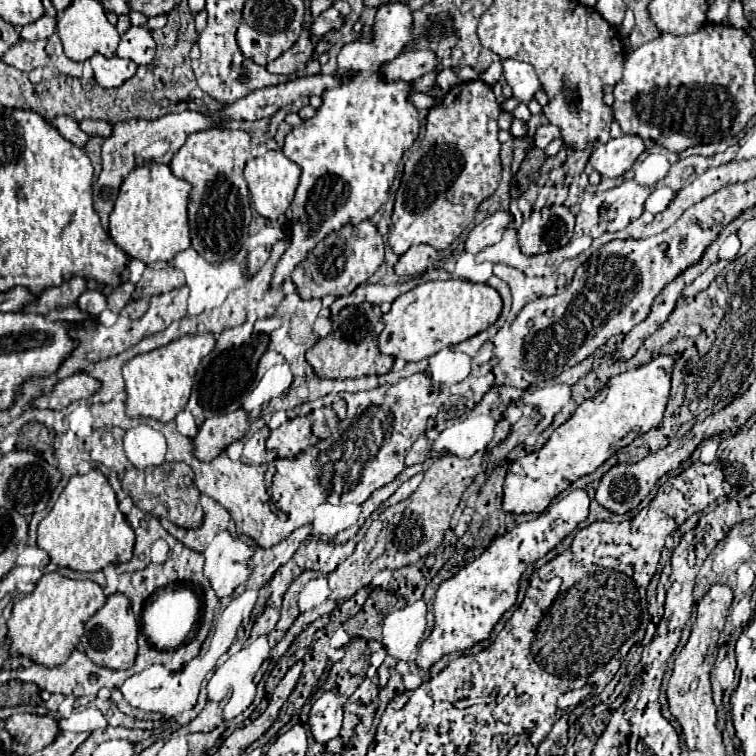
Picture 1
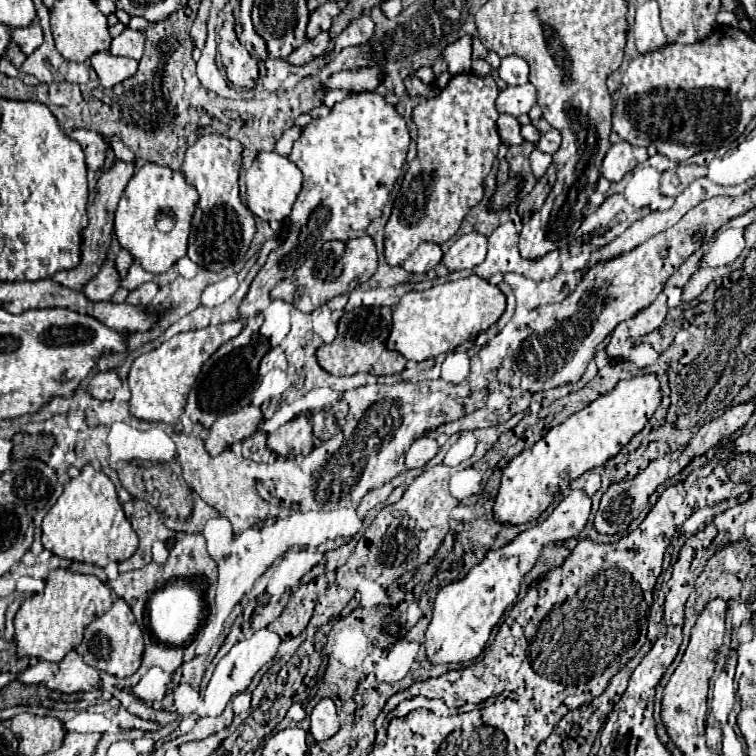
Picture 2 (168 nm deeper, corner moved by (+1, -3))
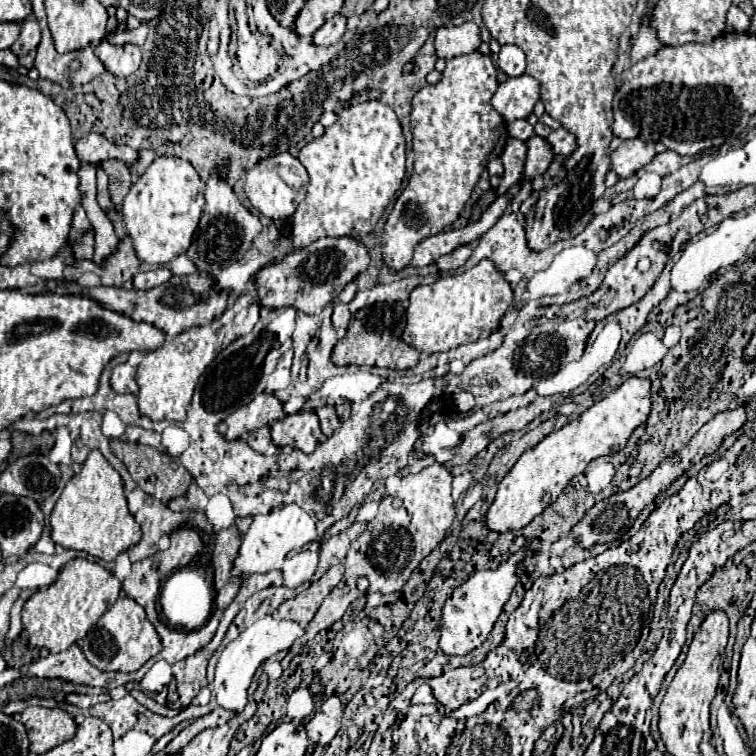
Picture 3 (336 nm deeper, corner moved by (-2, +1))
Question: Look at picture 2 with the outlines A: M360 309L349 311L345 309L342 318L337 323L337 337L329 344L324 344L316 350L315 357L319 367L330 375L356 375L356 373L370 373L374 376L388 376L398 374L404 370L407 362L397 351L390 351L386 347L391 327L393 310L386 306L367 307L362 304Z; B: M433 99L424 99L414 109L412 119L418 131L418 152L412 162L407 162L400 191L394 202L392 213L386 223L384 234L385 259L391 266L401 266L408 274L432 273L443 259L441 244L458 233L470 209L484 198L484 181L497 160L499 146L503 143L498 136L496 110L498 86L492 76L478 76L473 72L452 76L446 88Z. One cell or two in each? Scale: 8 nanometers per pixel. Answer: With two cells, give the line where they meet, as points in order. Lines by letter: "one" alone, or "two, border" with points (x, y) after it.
A: one
B: two, border (440, 245), (435, 242), (423, 241), (401, 265)

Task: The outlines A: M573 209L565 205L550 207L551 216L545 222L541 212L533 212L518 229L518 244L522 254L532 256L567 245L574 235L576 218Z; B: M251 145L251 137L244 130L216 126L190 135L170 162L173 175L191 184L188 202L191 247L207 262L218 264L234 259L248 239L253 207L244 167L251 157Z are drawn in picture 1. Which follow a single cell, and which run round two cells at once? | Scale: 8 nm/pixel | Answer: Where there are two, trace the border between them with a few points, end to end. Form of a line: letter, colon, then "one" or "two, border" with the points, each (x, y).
A: one
B: one

